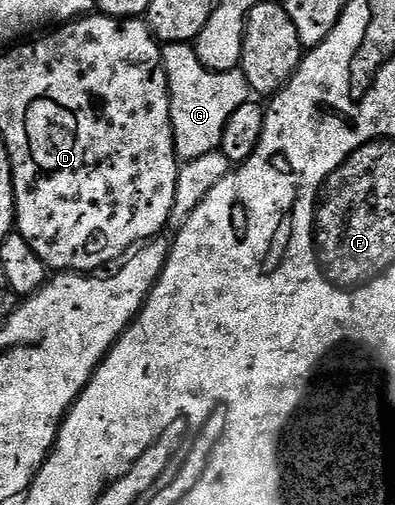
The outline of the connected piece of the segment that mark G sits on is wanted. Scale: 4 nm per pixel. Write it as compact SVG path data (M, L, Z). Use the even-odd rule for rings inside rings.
M169 42L163 47L162 61L168 74L170 116L176 156L181 163L198 160L220 148L226 120L242 104L250 101L248 81L243 70L208 70L198 60L195 49L187 42Z

